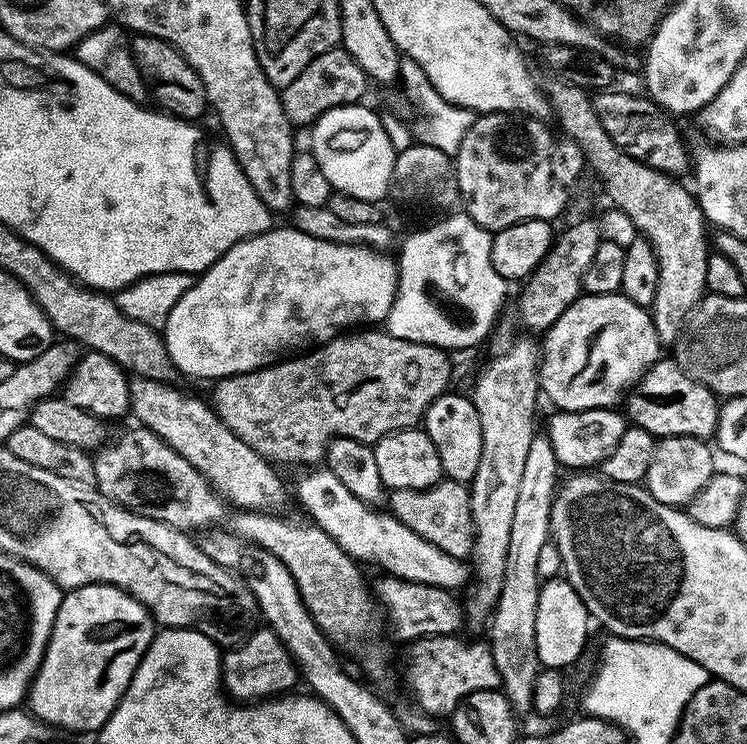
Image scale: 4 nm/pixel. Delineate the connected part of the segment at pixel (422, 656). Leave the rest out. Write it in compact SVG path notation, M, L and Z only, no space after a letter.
M423 636L421 640L411 641L408 652L408 684L412 687L411 699L423 712L440 718L440 715L450 714L462 700L478 690L499 689L501 687L498 666L494 662L494 654L487 643L480 640L460 640L454 636Z

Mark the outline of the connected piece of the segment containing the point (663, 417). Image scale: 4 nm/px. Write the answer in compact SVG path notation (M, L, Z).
M661 358L648 367L644 376L626 396L626 416L635 427L646 430L654 437L699 436L708 438L715 433L720 417L716 393L684 373L672 358Z

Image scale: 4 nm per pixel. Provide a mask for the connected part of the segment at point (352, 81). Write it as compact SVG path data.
M337 46L326 50L326 54L318 54L318 58L314 58L310 66L306 66L306 70L294 78L294 82L279 89L279 94L282 110L286 110L286 118L294 126L311 126L319 116L326 114L326 110L361 103L368 87L370 81L362 66L358 66L358 62L342 46Z

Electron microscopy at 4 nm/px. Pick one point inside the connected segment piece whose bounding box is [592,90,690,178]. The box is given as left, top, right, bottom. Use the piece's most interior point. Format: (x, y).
(641, 128)

